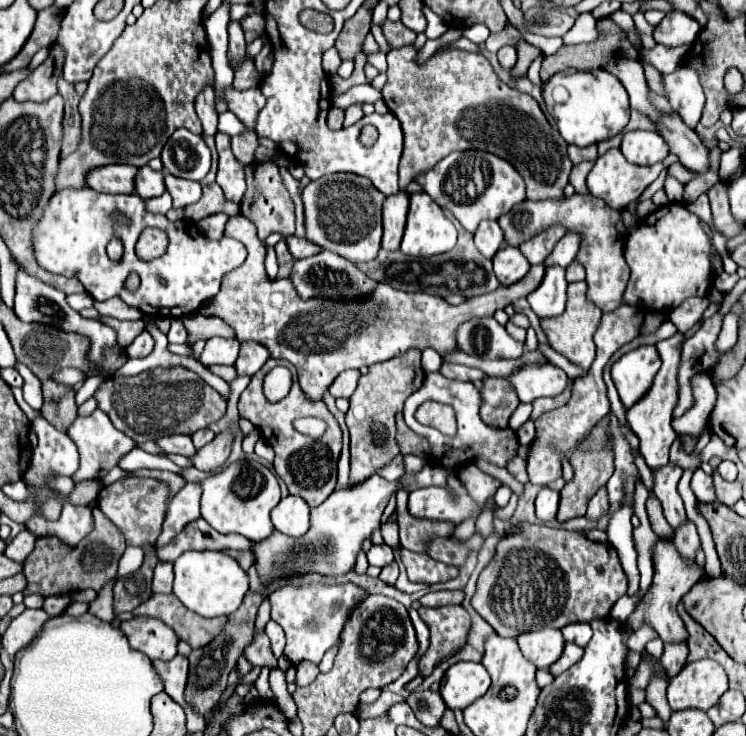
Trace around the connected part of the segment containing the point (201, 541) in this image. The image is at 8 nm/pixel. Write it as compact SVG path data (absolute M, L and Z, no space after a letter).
M202 517L188 523L184 531L164 549L156 551L160 561L176 561L186 551L206 551L206 549L250 549L252 541L248 541L242 535L220 535L216 529L212 529Z

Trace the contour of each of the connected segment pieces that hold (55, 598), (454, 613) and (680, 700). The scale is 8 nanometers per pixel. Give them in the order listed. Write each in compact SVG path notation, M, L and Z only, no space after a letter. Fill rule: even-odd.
M52 595L52 597L46 597L44 599L44 611L50 615L50 617L56 617L56 615L62 615L68 605L72 603L72 595Z
M462 605L446 607L420 607L418 609L424 623L430 627L430 646L418 661L418 671L422 677L428 677L444 657L450 657L466 645L472 619Z
M700 659L686 663L684 669L668 681L668 703L672 711L708 711L726 689L728 679L722 665L712 659Z

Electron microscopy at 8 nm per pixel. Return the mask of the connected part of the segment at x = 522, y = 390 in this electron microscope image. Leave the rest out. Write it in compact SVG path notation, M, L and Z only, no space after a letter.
M526 363L512 371L508 377L520 401L532 403L538 397L556 397L566 391L570 379L552 363Z

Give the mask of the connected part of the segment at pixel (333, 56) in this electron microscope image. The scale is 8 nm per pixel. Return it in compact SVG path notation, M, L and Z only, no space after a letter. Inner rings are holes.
M332 47L332 49L328 49L328 51L324 53L322 67L324 67L324 71L326 71L328 75L334 75L336 69L338 69L338 65L340 65L340 57L338 57L338 51Z

